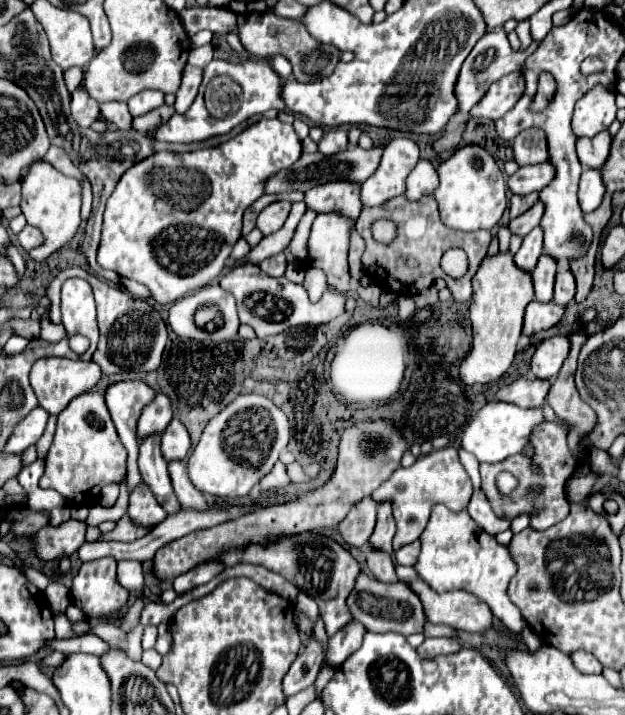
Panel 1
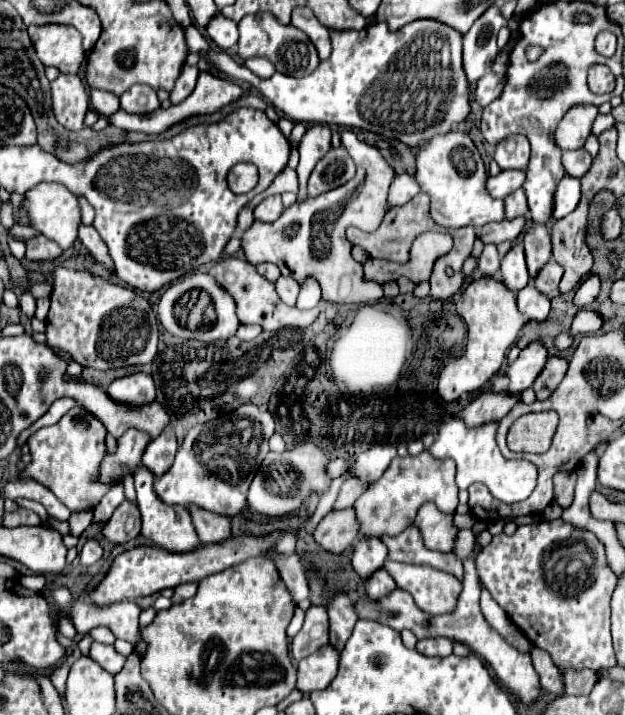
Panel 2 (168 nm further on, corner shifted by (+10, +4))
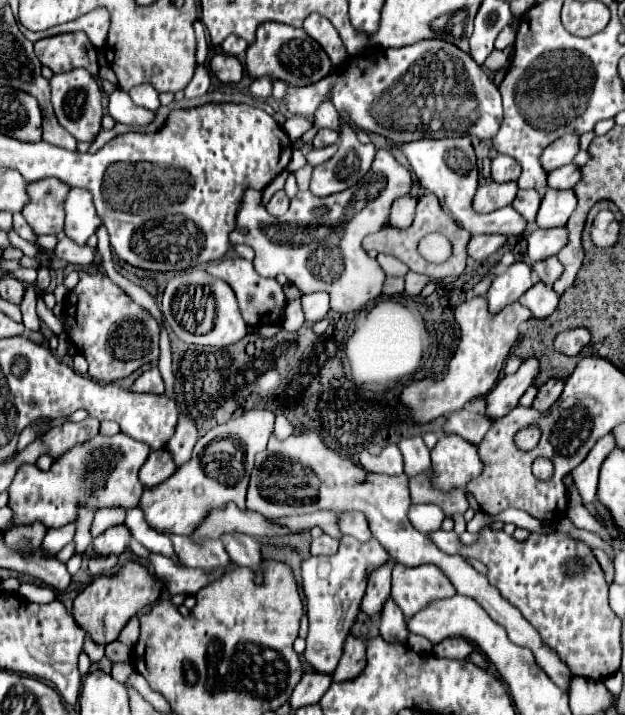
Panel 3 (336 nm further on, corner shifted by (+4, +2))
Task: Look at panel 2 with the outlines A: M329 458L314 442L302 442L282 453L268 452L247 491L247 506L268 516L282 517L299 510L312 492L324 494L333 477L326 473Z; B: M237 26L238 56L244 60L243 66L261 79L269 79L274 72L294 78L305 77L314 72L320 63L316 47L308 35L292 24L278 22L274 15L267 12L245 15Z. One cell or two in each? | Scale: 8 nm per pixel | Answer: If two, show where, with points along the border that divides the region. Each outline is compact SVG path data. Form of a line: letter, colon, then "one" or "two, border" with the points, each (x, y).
A: one
B: two, border (244, 60), (261, 55), (273, 64), (276, 71)

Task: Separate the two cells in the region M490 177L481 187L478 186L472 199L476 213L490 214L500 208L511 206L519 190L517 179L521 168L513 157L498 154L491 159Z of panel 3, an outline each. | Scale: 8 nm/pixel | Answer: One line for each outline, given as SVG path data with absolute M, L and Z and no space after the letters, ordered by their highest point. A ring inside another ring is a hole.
M498 154L497 157L491 159L491 162L491 181L495 183L509 183L510 181L517 182L517 179L520 178L520 164L513 157Z
M488 180L481 187L478 186L472 199L472 207L476 213L490 214L500 208L511 206L519 190L517 182L495 183Z

